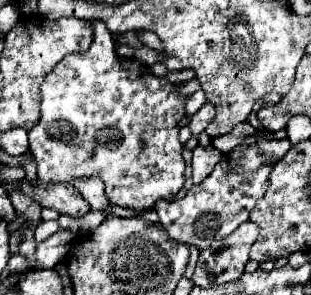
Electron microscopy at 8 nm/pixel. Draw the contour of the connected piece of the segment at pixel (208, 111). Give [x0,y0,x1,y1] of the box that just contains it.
[189,103,215,135]

